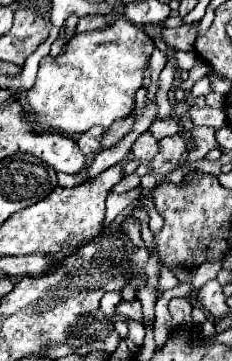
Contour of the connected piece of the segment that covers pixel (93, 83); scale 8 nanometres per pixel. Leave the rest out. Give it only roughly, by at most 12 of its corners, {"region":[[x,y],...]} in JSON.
{"region":[[128,20],[40,62],[28,104],[54,132],[134,112],[152,38]]}

